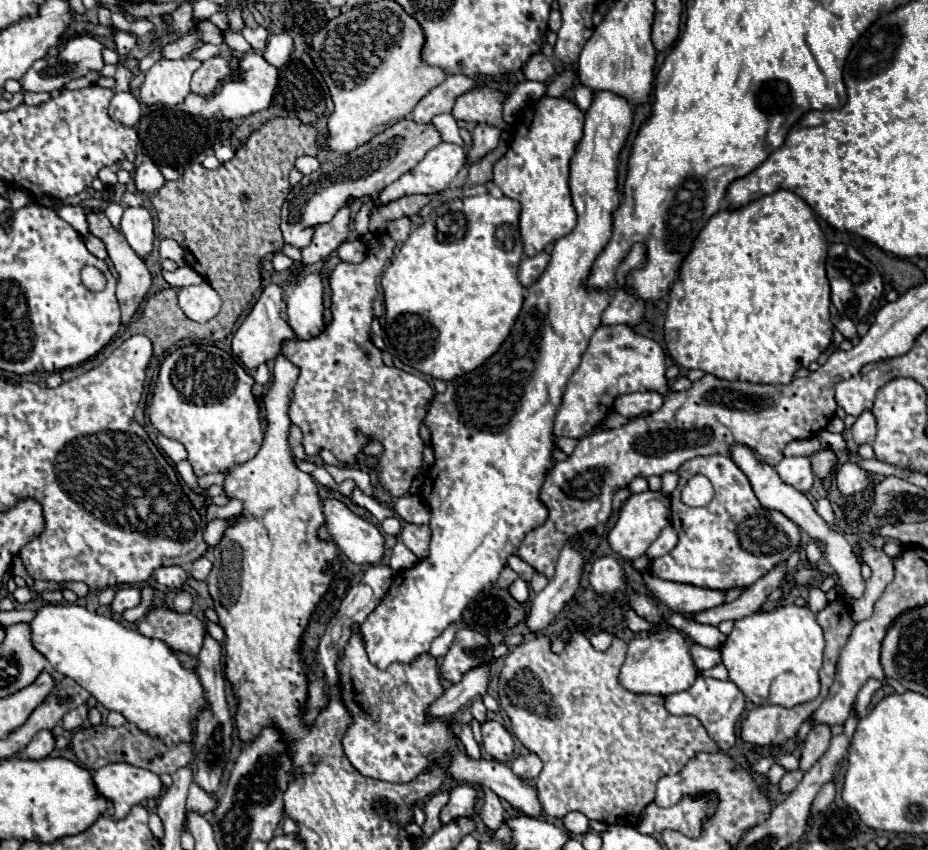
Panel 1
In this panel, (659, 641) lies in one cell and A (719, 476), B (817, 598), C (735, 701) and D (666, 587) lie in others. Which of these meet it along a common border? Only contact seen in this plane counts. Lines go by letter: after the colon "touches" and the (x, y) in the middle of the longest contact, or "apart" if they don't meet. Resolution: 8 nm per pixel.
A: apart
B: apart
C: touches (683, 689)
D: apart

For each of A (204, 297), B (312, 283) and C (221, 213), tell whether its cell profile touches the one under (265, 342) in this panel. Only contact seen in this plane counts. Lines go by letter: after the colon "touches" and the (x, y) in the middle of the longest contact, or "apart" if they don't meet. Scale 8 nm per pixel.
A: apart
B: touches (285, 315)
C: touches (260, 291)

